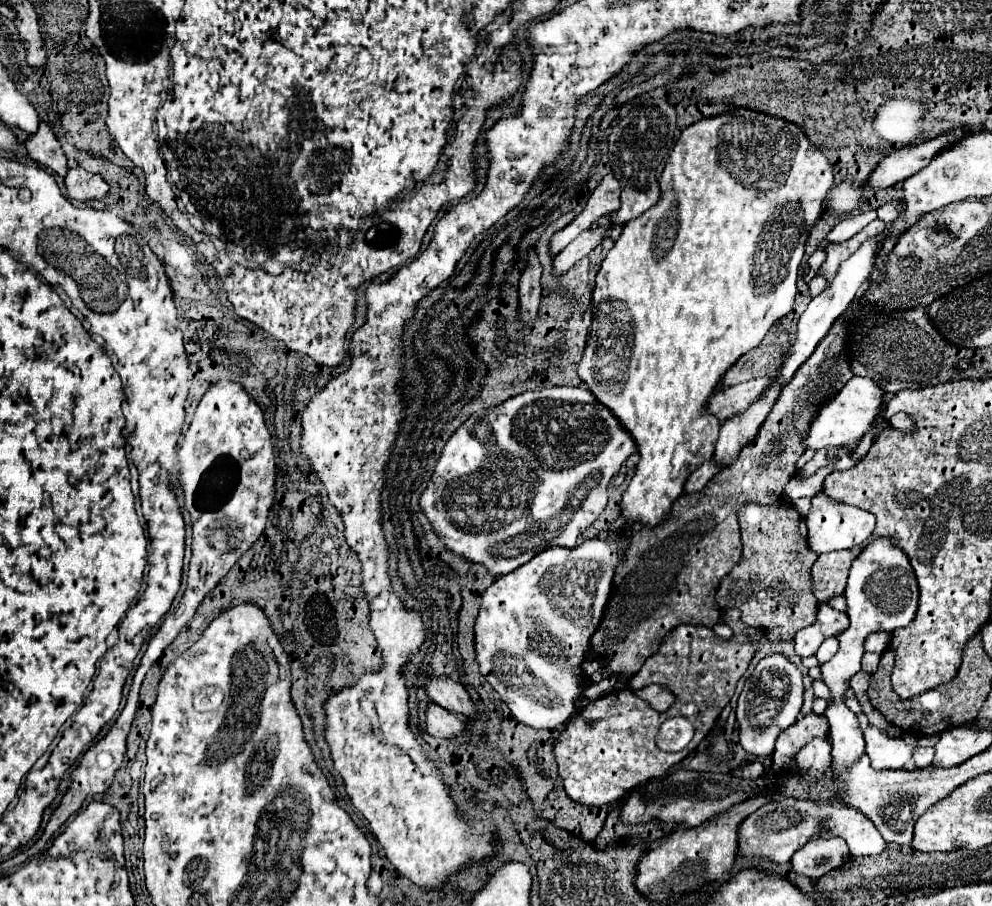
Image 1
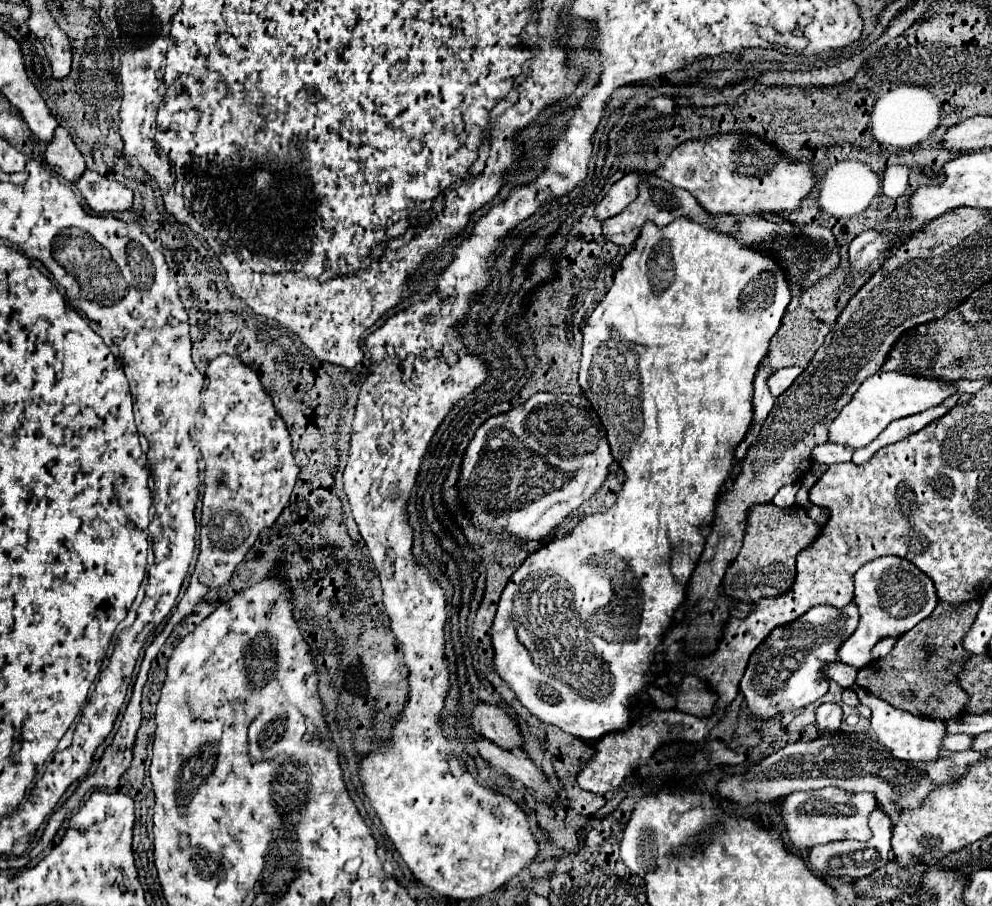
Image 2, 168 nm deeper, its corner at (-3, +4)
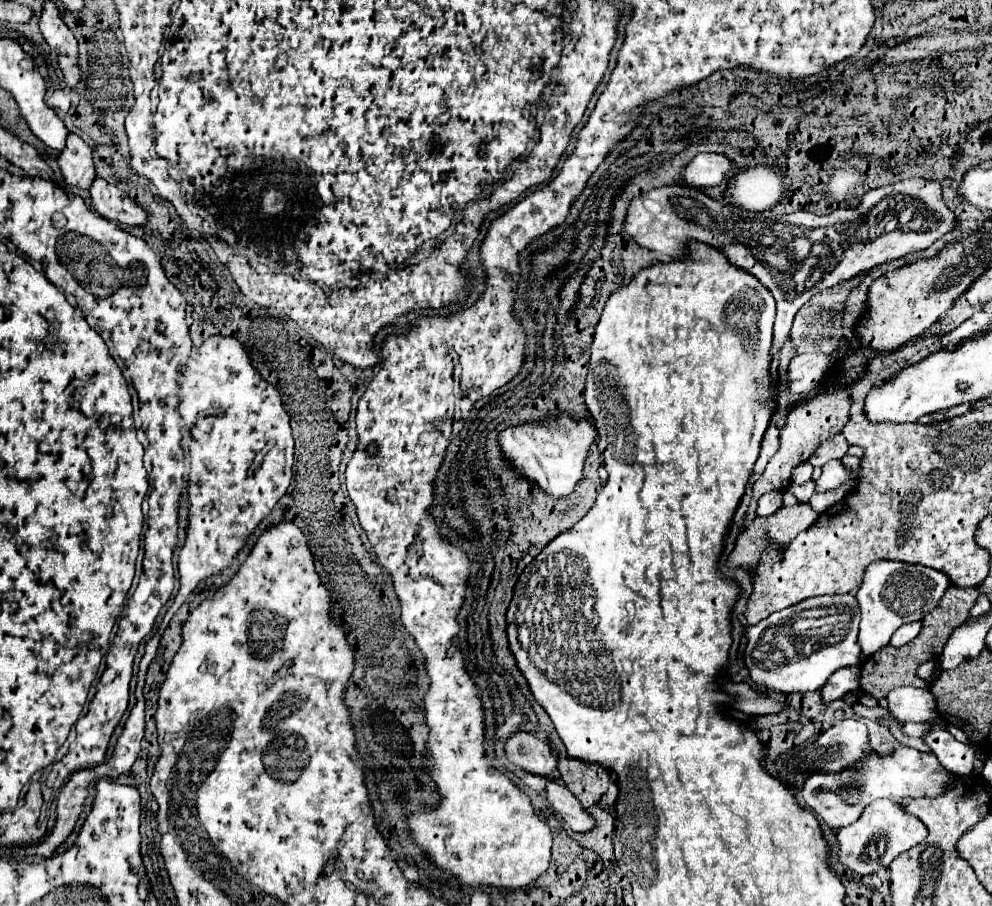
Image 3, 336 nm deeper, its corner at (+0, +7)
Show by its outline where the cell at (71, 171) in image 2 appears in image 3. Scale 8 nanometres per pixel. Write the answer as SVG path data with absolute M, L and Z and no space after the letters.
M69 134L65 150L59 154L59 168L69 186L77 186L89 190L93 180L97 178L91 148L75 134Z

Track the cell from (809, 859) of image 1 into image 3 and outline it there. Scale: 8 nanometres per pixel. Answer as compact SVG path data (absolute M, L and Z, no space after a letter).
M877 800L865 808L863 816L855 824L837 830L837 840L841 844L839 858L843 866L851 868L857 874L875 874L879 868L887 868L895 856L923 842L927 834L929 832L925 824L917 816L907 814L903 804L893 800Z

